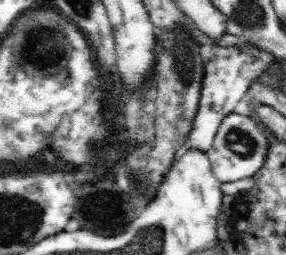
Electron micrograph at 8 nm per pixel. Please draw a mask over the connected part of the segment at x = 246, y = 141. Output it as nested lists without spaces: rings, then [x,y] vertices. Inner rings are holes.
[[[231,111],[219,123],[213,135],[213,143],[206,152],[210,156],[215,177],[219,181],[225,183],[237,181],[253,177],[259,171],[259,167],[263,165],[264,156],[267,155],[267,138],[251,118]]]

